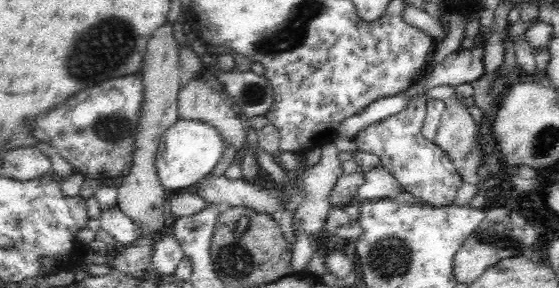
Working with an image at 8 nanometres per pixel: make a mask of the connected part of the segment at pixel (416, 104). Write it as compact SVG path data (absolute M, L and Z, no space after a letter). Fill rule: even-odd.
M413 95L397 113L391 113L382 120L373 121L359 129L354 141L359 151L380 157L381 166L398 180L401 193L406 192L421 198L429 206L439 208L451 205L457 198L460 183L456 171L457 162L451 160L433 140L425 140L422 135L426 112L426 96Z

